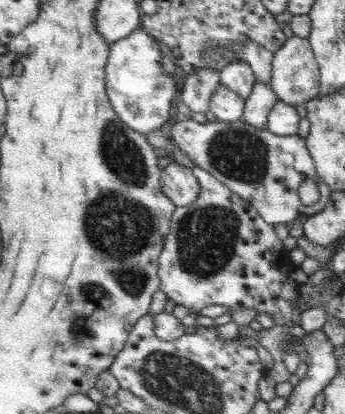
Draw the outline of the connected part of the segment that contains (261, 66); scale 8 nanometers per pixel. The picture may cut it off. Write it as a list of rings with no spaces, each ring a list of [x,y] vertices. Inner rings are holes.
[[[253,43],[233,45],[232,47],[225,47],[225,49],[235,56],[235,61],[242,61],[250,67],[255,81],[269,87],[272,53]]]

